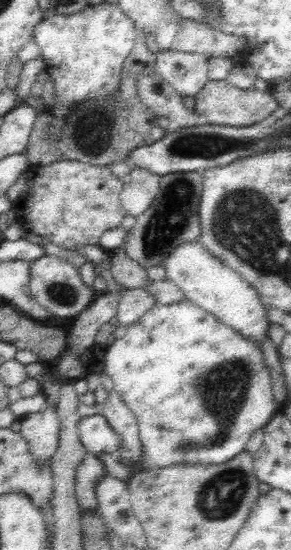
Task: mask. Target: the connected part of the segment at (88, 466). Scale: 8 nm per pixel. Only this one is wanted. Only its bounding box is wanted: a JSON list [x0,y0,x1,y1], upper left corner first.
[75,451,106,514]

